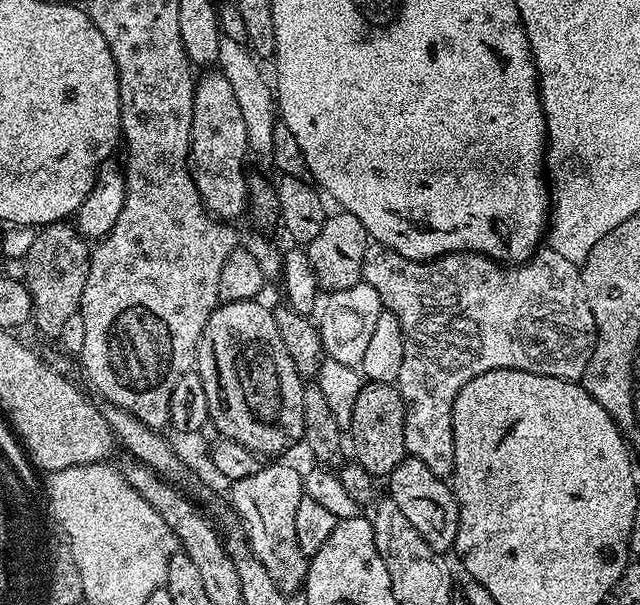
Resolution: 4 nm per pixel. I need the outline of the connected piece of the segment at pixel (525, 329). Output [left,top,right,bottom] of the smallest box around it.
[361,245,597,480]

